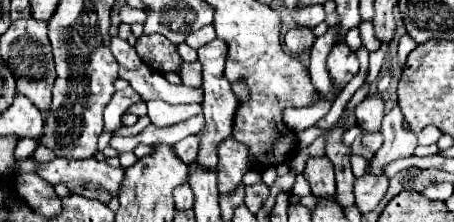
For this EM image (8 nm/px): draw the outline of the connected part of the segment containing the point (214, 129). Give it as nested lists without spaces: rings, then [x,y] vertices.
[[[210,41],[206,45],[202,45],[198,49],[198,63],[202,65],[202,89],[206,93],[204,97],[204,119],[206,119],[206,127],[202,129],[200,137],[202,137],[202,145],[198,151],[198,163],[206,165],[206,169],[216,169],[218,163],[218,155],[216,155],[216,147],[220,141],[224,141],[226,137],[232,135],[232,125],[234,125],[234,113],[238,107],[238,99],[230,89],[230,81],[224,77],[224,59],[226,59],[226,43],[224,41]]]

